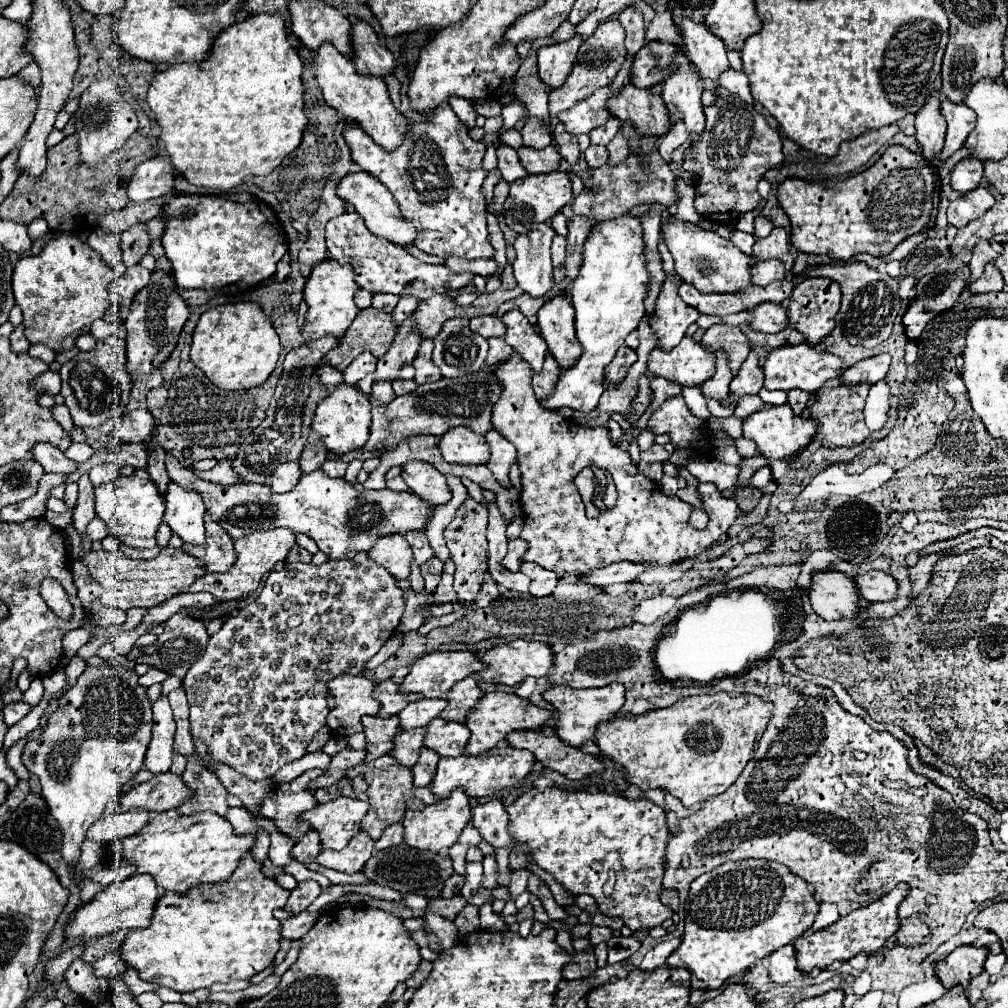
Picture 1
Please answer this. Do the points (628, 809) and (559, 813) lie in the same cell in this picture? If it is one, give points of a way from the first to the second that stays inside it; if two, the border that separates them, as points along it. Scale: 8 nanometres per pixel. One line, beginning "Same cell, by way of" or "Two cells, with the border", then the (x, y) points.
Same cell, by way of (605, 816), (573, 831)

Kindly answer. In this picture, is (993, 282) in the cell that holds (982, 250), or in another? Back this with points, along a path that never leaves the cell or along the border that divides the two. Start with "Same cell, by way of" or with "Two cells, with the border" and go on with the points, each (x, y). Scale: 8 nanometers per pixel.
Two cells, with the border (969, 283), (974, 282), (974, 280), (977, 280), (982, 275), (982, 272), (984, 271), (986, 264), (989, 264), (990, 262), (994, 263)

